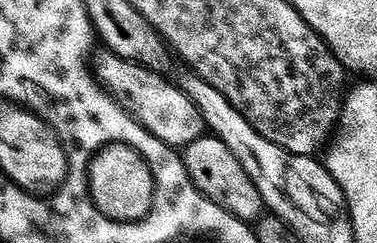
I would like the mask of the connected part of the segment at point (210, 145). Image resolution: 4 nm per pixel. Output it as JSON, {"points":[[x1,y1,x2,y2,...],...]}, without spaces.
{"points":[[205,135,183,146,182,156,194,187,204,198,245,223,255,222,261,216,266,207,262,195,254,179,246,175,246,167,238,163,238,155,234,155,234,151,226,147,226,143,222,143,214,135]]}

